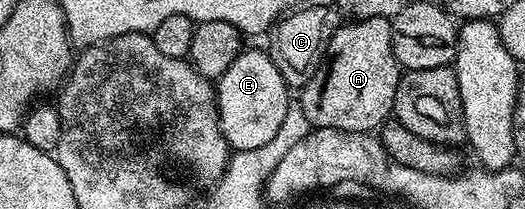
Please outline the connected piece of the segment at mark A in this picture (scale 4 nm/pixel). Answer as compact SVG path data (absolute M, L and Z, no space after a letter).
M384 16L346 23L334 31L326 47L324 67L301 89L300 106L314 128L373 133L391 119L394 111L400 79L400 65L392 50L394 26Z

